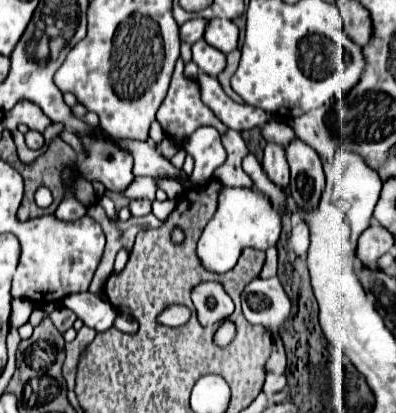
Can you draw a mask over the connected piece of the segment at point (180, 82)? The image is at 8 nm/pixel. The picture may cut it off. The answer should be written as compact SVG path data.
M178 58L178 64L176 64L176 70L174 70L174 76L172 76L172 84L170 84L170 90L168 90L168 96L166 100L162 102L158 114L156 114L156 120L160 122L160 126L164 128L164 134L176 142L180 148L184 146L184 142L200 128L200 126L214 126L220 134L226 132L224 124L214 116L214 112L210 112L210 108L202 102L200 98L200 84L192 78L188 78L184 74L184 60Z

